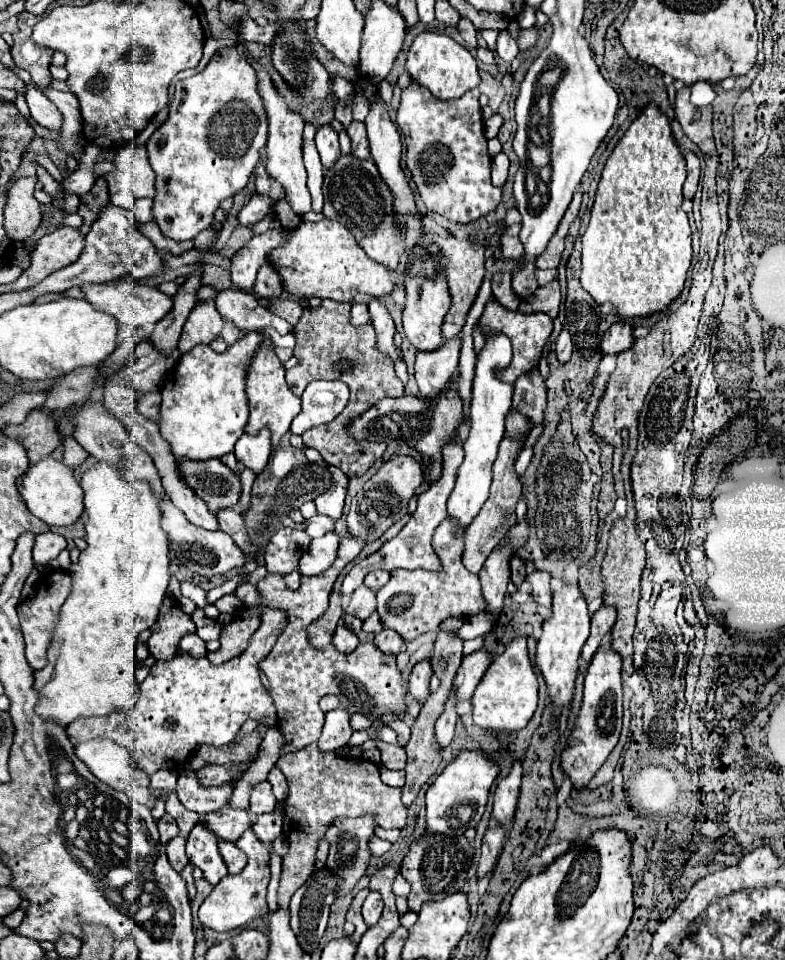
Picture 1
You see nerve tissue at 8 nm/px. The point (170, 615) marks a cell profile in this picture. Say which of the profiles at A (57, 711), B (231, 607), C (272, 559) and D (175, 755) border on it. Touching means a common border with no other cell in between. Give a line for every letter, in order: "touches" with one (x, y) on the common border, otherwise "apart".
A: touches (158, 613)
B: apart
C: apart
D: touches (168, 659)

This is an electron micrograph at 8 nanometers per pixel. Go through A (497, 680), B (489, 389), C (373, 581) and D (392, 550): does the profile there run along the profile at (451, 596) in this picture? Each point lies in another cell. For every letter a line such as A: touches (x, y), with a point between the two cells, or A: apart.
A: apart
B: touches (454, 524)
C: touches (385, 583)
D: touches (434, 553)

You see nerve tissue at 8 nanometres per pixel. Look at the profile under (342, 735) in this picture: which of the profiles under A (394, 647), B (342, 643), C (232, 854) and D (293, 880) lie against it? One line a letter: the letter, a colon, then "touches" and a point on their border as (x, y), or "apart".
A: apart
B: apart
C: apart
D: touches (324, 750)

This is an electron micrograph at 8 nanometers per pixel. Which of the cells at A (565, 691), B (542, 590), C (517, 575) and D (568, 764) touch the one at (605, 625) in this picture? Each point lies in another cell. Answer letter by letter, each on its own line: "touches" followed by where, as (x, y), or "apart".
A: touches (587, 638)
B: apart
C: apart
D: touches (593, 655)

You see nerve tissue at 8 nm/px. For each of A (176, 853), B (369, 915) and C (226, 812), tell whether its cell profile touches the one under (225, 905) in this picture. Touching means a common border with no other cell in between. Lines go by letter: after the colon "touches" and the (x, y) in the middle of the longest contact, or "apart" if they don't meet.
A: apart
B: apart
C: touches (241, 833)

